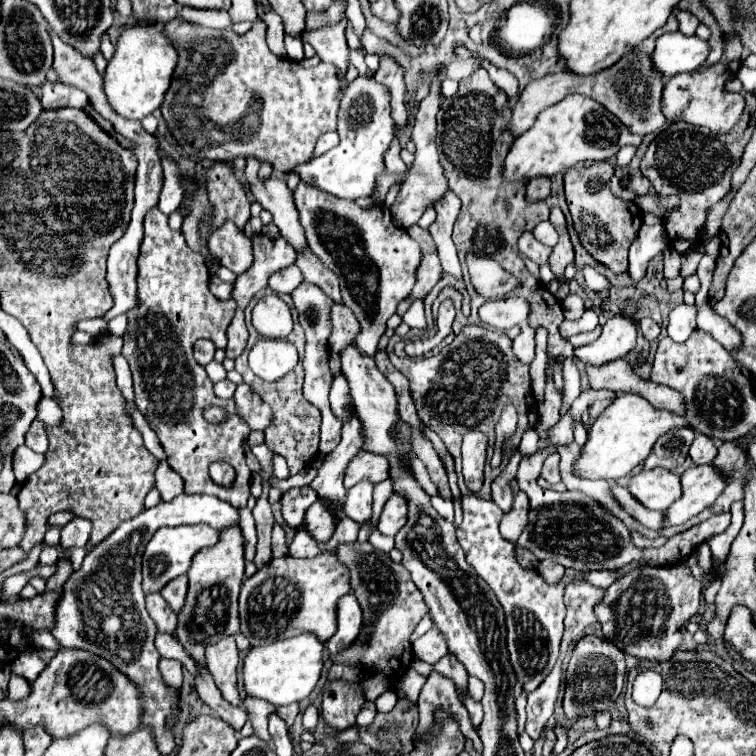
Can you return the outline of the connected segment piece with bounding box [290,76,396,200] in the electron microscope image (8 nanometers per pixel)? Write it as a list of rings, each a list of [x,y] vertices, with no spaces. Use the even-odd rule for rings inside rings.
[[[358,76],[354,82],[348,84],[346,94],[342,98],[342,106],[338,110],[340,144],[336,148],[328,150],[326,154],[322,154],[320,158],[312,158],[310,162],[300,164],[290,172],[298,174],[302,182],[312,184],[314,188],[320,188],[320,190],[324,190],[324,192],[328,192],[332,196],[338,196],[338,198],[356,200],[356,198],[362,198],[362,196],[370,196],[374,186],[376,186],[378,174],[384,172],[384,152],[386,152],[388,144],[392,142],[394,130],[396,130],[396,126],[394,126],[394,120],[390,116],[390,94],[388,94],[388,90],[382,84],[378,84],[374,78]]]

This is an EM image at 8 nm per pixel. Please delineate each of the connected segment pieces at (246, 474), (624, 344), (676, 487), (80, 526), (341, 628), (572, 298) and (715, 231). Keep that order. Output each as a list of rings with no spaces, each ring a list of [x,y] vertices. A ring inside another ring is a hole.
[[[152,208],[144,220],[144,242],[140,246],[138,258],[138,304],[128,310],[128,328],[126,328],[126,346],[122,348],[122,356],[128,360],[132,378],[134,378],[134,394],[136,406],[148,420],[150,428],[158,434],[158,440],[168,456],[168,464],[174,472],[178,472],[186,480],[188,494],[212,494],[220,500],[230,502],[236,508],[246,508],[246,500],[250,496],[250,478],[252,472],[246,466],[246,456],[242,450],[242,440],[250,434],[248,424],[236,416],[234,400],[222,400],[214,394],[212,382],[208,380],[206,370],[196,364],[192,356],[194,336],[202,336],[212,340],[216,346],[226,346],[226,328],[234,316],[236,302],[222,302],[210,292],[210,274],[204,264],[204,258],[198,252],[192,252],[182,236],[182,232],[174,232],[168,226],[168,216],[164,216],[158,208]],[[216,404],[228,412],[228,420],[222,426],[210,426],[202,412],[206,406]],[[226,460],[236,470],[236,480],[232,486],[216,484],[210,474],[208,466],[212,462]]]
[[[628,302],[620,316],[610,318],[602,326],[600,338],[588,346],[576,348],[574,356],[582,364],[592,364],[592,366],[602,366],[624,358],[636,346],[636,326],[632,324],[634,312],[636,312],[636,304]]]
[[[666,468],[640,470],[628,480],[626,488],[648,510],[666,512],[680,498],[680,476]]]
[[[72,518],[64,528],[62,528],[62,538],[60,538],[60,544],[64,548],[74,548],[74,546],[80,546],[84,548],[88,544],[88,538],[90,538],[90,530],[92,530],[92,524],[84,518]]]
[[[344,594],[338,600],[336,616],[338,616],[338,630],[326,642],[330,654],[338,654],[348,644],[352,644],[352,640],[356,640],[356,636],[360,632],[360,626],[362,626],[362,610],[360,610],[358,600],[352,594]]]
[[[568,294],[562,306],[564,306],[566,320],[578,320],[584,314],[584,300],[578,294]]]
[[[726,195],[721,201],[719,201],[713,206],[710,213],[708,214],[708,219],[706,224],[707,238],[704,245],[702,246],[703,252],[706,244],[710,241],[710,239],[719,234],[722,219],[732,202],[731,199],[733,198],[734,196],[732,195]]]

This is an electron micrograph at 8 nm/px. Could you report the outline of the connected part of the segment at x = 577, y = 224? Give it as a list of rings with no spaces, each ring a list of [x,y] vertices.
[[[608,162],[592,164],[586,168],[570,168],[564,174],[566,202],[574,220],[574,230],[588,254],[614,274],[626,272],[628,248],[642,226],[642,210],[628,200],[612,194],[610,178],[614,176],[614,166]]]

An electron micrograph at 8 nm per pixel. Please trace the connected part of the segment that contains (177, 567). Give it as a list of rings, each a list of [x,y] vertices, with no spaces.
[[[196,524],[196,526],[178,526],[178,528],[160,528],[152,540],[146,546],[144,558],[142,558],[142,574],[144,582],[142,588],[144,592],[158,592],[164,584],[174,580],[180,574],[186,574],[190,568],[190,560],[194,554],[202,548],[208,548],[216,544],[220,538],[220,532],[214,528],[208,528],[206,524]]]

